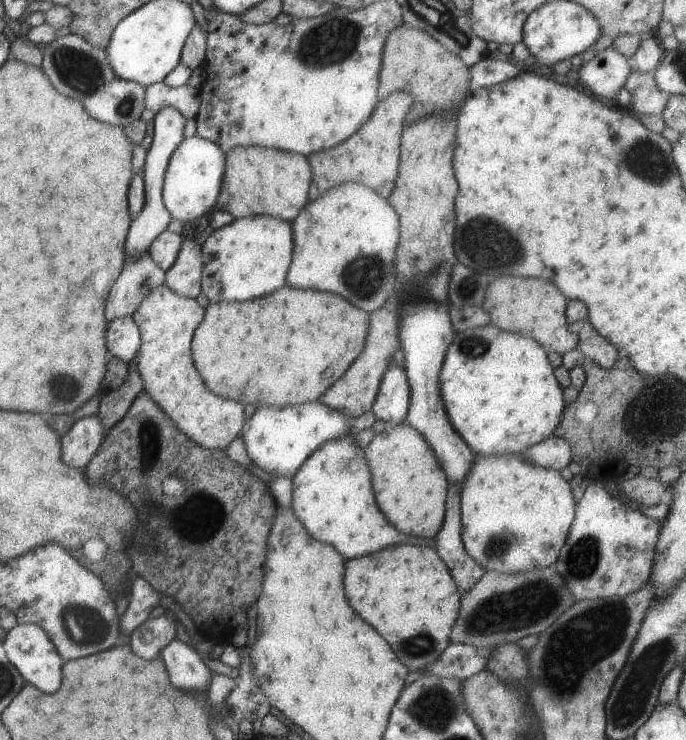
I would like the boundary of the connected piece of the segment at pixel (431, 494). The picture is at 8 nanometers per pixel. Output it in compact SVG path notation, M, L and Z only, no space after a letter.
M401 422L376 434L363 452L377 504L395 530L421 538L435 538L445 516L447 481L425 439Z

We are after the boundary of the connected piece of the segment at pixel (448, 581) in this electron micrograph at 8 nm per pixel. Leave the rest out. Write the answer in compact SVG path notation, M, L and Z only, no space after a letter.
M399 544L377 550L373 554L365 554L363 558L351 558L345 562L343 588L351 608L377 630L377 634L391 646L391 650L407 670L429 666L450 644L448 636L451 626L457 620L460 594L450 572L433 548Z

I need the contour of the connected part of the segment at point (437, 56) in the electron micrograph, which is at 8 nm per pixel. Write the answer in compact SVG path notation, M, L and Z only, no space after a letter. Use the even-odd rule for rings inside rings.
M401 23L399 28L395 28L383 44L383 56L381 58L379 90L377 98L389 96L395 90L411 94L412 101L409 114L405 114L404 125L413 124L419 116L429 116L437 114L441 116L443 112L456 114L466 96L470 94L470 73L469 66L449 52L429 36L423 30L409 28Z

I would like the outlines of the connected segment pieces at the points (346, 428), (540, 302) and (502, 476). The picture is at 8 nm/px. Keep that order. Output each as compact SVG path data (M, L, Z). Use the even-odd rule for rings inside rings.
M319 400L283 408L261 406L245 421L240 438L252 464L271 477L293 478L293 474L317 446L353 434L351 421L340 411L321 404Z
M503 276L495 278L487 290L481 304L489 315L488 324L499 330L524 335L533 338L546 353L556 352L560 355L575 348L579 337L574 332L567 331L565 320L565 296L547 280L539 278L515 278Z
M499 454L499 456L475 455L475 462L465 476L460 488L461 538L467 554L484 571L515 574L554 565L561 546L567 539L575 506L569 484L559 471L537 468L523 462L521 456Z

